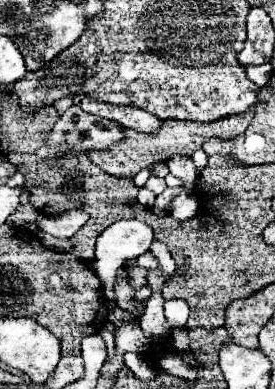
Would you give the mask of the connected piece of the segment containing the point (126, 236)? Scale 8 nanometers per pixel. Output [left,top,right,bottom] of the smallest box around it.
[93,220,153,306]

